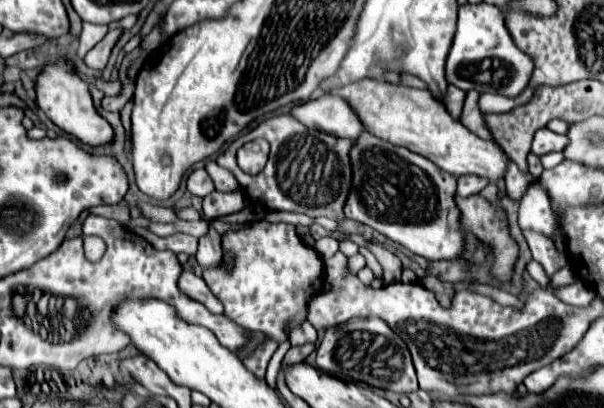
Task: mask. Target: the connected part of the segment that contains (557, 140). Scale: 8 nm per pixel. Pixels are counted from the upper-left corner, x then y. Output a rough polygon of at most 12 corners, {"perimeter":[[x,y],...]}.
{"perimeter":[[541,128],[531,154],[543,156],[567,146],[567,136]]}

